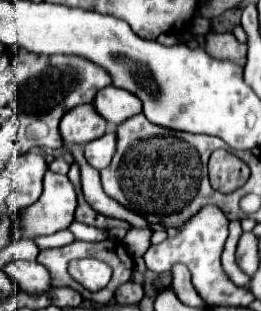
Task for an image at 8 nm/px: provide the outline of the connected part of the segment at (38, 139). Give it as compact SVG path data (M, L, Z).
M23 53L23 71L27 77L19 81L19 135L21 145L35 145L35 147L49 147L59 149L63 147L59 135L59 121L65 111L91 103L95 93L107 85L111 85L111 77L101 67L87 63L87 59L75 59L69 55L51 55L39 57L31 53Z

